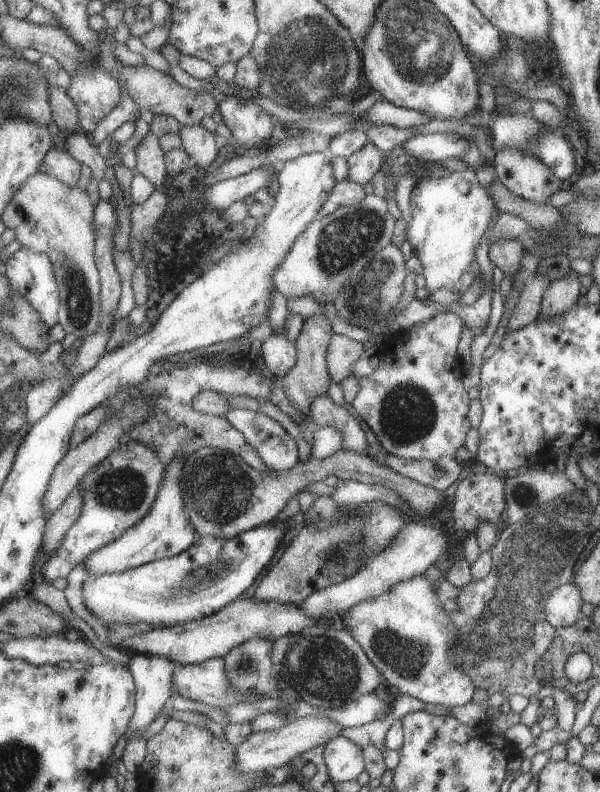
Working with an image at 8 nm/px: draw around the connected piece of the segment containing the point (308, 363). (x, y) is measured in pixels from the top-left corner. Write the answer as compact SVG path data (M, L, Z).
M314 314L310 318L304 318L304 326L296 338L297 350L296 366L288 370L288 374L279 380L280 385L286 394L286 398L292 402L292 406L304 414L304 418L310 418L312 402L318 396L328 394L328 388L333 383L331 374L327 370L327 350L330 348L331 339L335 337L330 320L322 314Z

